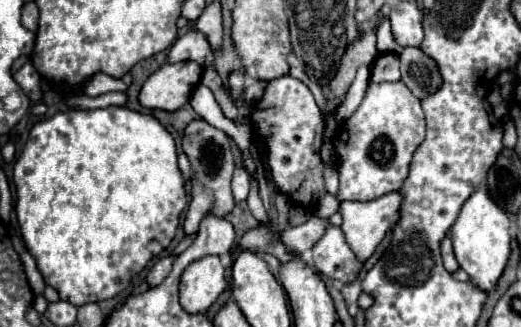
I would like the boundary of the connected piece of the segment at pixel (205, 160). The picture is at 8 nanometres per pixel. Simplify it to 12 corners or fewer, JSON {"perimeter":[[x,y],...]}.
{"perimeter":[[191,121],[183,151],[193,169],[185,235],[207,213],[235,207],[229,137]]}

